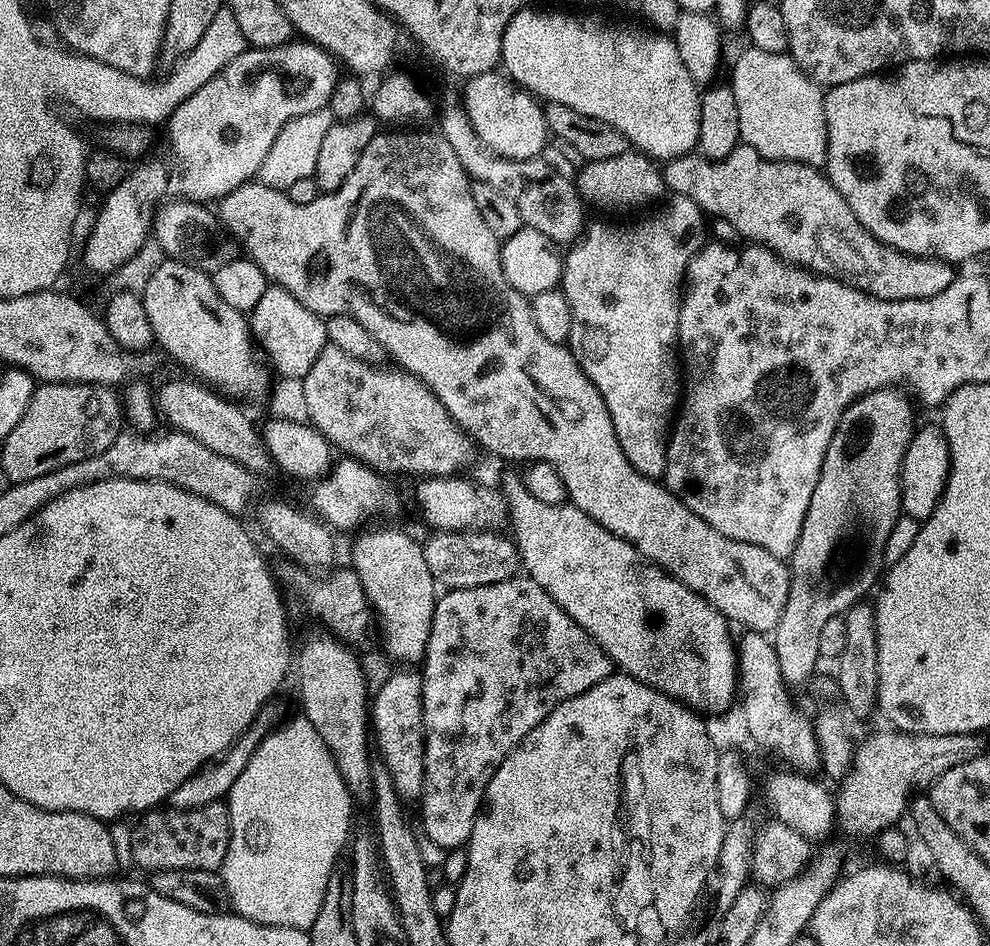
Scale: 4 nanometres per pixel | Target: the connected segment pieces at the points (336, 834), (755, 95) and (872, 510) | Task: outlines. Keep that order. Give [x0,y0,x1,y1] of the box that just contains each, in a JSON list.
[[222,714,354,929],[730,46,828,169],[774,387,918,690]]

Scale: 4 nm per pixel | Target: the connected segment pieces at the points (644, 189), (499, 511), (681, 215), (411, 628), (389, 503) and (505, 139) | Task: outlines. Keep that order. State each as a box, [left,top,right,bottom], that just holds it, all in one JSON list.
[[574,150,666,212],[416,476,508,532],[563,195,706,481],[351,528,438,666],[311,459,400,529],[462,70,550,160]]

